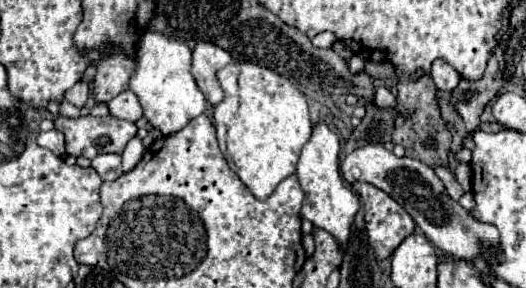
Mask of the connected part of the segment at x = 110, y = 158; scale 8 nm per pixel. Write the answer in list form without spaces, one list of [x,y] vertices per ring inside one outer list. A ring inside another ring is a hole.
[[[98,154],[92,160],[92,168],[102,176],[102,180],[116,180],[122,174],[122,156],[120,154]]]

